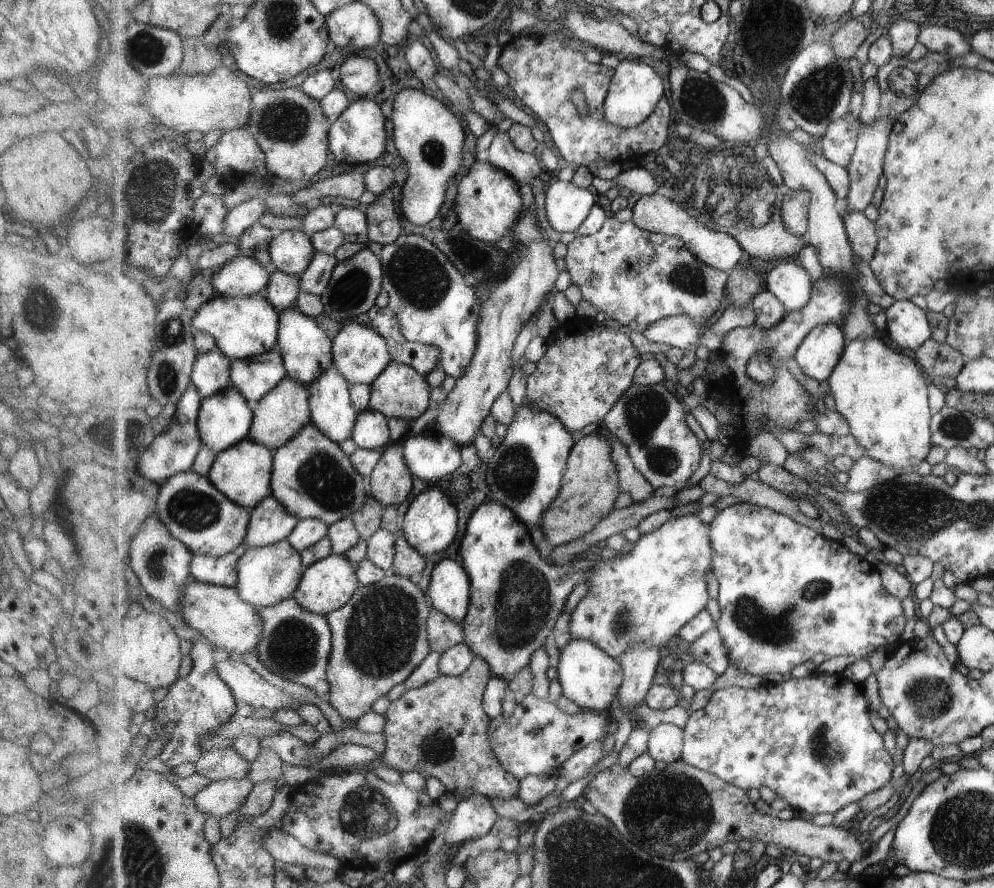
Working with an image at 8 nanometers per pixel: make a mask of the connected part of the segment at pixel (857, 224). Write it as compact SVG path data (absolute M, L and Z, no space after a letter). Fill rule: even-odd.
M847 211L842 214L854 253L868 264L875 258L878 234L876 223L864 211Z

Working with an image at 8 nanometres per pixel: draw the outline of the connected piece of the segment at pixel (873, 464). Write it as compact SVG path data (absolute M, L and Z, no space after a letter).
M865 455L854 462L847 474L847 489L854 493L860 493L892 481L897 475L901 474L901 471Z

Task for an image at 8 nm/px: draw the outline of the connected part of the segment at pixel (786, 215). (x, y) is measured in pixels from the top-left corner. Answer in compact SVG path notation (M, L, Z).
M806 190L788 191L783 203L783 218L787 228L796 235L807 235L808 210L812 194Z

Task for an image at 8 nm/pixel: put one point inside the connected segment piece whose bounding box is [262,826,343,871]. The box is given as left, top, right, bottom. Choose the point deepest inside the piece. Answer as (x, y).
(281, 844)

